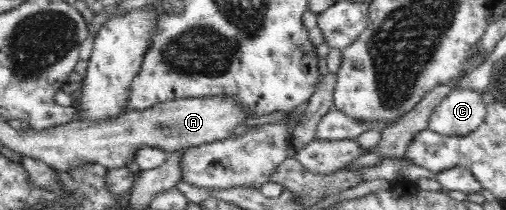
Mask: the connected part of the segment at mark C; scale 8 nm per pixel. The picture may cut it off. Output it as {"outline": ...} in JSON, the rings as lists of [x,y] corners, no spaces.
{"outline":[[[452,89],[433,108],[428,128],[442,136],[468,136],[486,118],[487,103],[480,92]]]}

